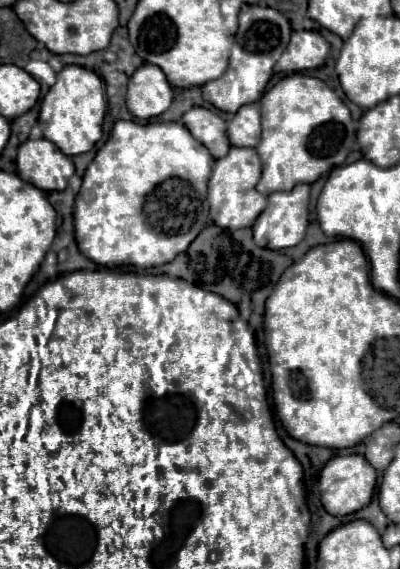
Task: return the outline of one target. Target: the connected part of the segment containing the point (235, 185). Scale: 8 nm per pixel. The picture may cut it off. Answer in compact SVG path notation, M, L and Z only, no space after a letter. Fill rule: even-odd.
M230 148L230 152L216 160L208 182L208 202L210 202L210 218L230 230L248 228L254 224L258 214L266 208L268 198L256 190L256 184L262 174L262 164L254 148Z

